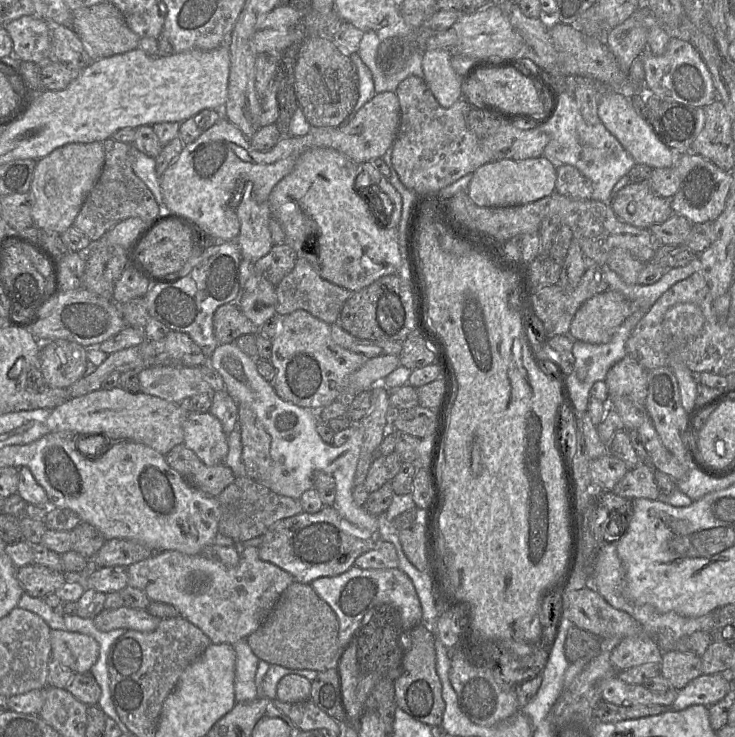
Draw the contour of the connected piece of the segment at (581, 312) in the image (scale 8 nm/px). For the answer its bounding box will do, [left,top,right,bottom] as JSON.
[569,289,634,344]

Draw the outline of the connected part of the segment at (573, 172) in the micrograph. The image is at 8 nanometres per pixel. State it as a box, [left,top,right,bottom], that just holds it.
[556,165,593,200]

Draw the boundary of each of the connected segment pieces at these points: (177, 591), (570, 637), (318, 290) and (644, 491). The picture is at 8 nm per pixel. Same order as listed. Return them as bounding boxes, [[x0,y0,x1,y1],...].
[[127,547,295,645],[564,624,601,663],[275,257,353,324],[613,465,658,499]]

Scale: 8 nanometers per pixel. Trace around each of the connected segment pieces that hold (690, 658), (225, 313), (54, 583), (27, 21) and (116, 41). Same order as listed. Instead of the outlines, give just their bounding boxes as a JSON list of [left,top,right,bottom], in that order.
[[660,650,703,691],[213,303,258,344],[16,563,66,598],[4,15,49,64],[72,3,141,59]]

